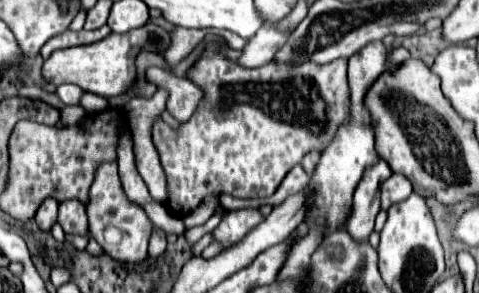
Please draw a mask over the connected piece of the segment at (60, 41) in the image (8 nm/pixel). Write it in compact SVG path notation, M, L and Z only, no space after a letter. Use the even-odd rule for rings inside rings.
M103 26L99 30L91 30L91 32L63 32L59 36L53 36L43 48L41 48L41 56L43 60L47 60L51 56L53 50L59 50L59 48L71 48L71 46L81 46L81 44L93 44L93 42L99 42L103 38L107 38L111 34L111 28L109 26Z

